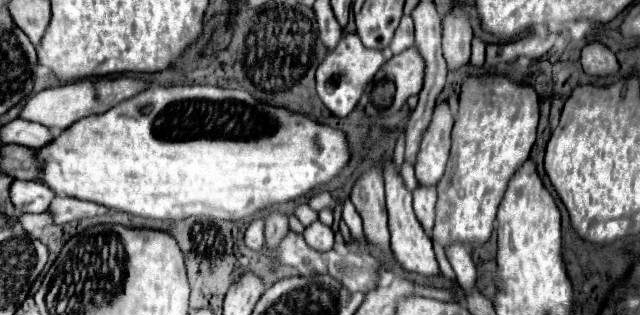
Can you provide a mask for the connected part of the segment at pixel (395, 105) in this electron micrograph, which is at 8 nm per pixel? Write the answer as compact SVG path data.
M416 48L404 50L402 54L392 56L388 64L380 68L380 72L376 74L376 80L394 82L396 86L394 102L386 110L386 116L394 116L396 112L402 110L402 106L410 96L416 96L420 92L424 82L424 62L420 60L420 54L416 52Z

